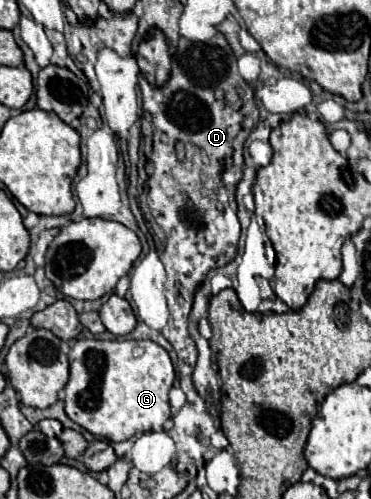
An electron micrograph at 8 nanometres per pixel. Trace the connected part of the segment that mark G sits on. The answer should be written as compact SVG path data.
M77 340L69 352L69 366L71 366L71 374L69 374L69 382L65 386L65 412L67 416L79 424L81 428L85 428L87 432L99 436L99 438L105 438L107 442L123 442L123 440L129 440L133 434L141 434L141 432L157 432L157 430L163 430L163 424L171 418L171 408L169 408L169 388L173 386L173 380L175 380L175 370L173 370L173 364L171 364L171 358L167 354L165 348L161 348L159 344L151 342L151 340Z

